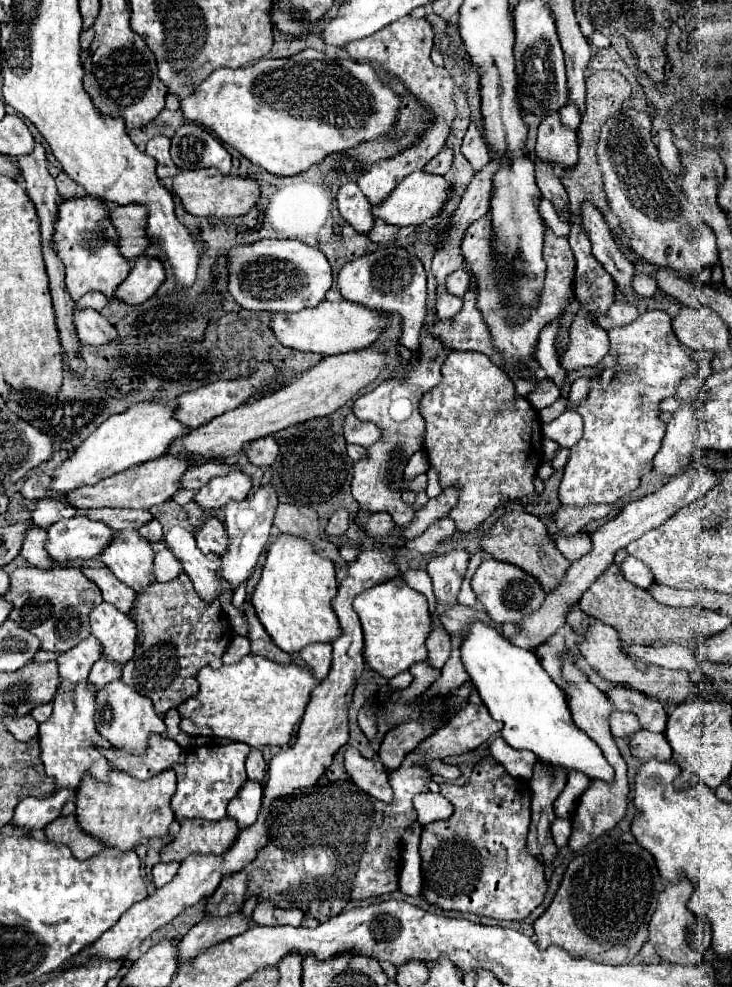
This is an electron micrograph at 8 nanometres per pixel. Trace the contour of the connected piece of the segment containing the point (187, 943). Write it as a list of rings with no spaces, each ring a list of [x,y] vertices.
[[[233,913],[219,919],[203,919],[179,941],[179,967],[181,963],[189,963],[189,959],[195,959],[201,951],[223,943],[233,935],[241,935],[245,929],[249,929],[249,925],[251,923],[243,913]]]

